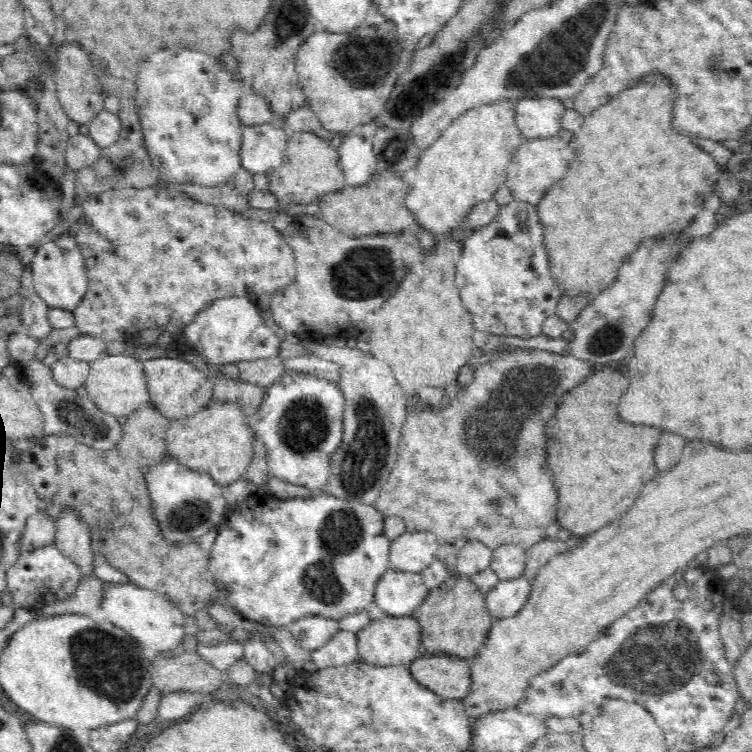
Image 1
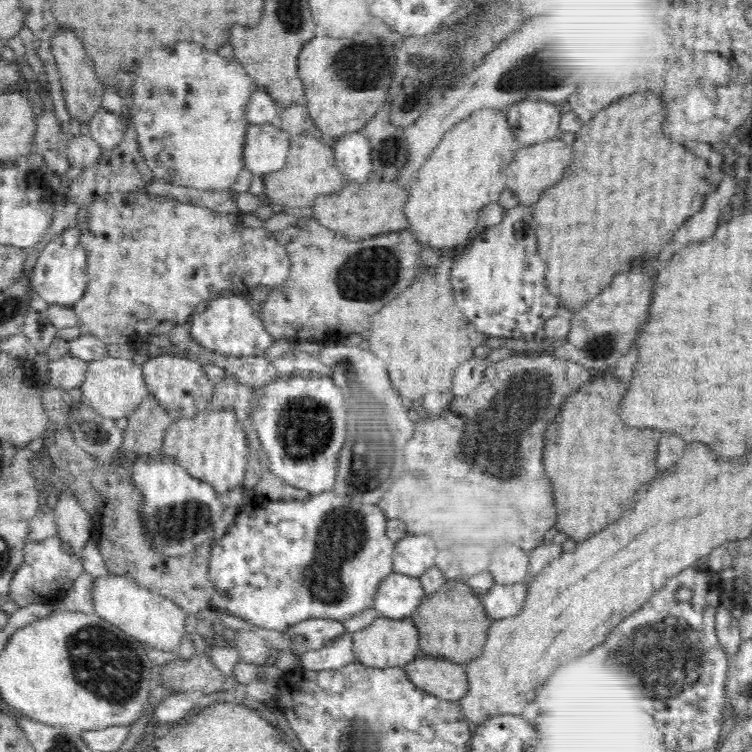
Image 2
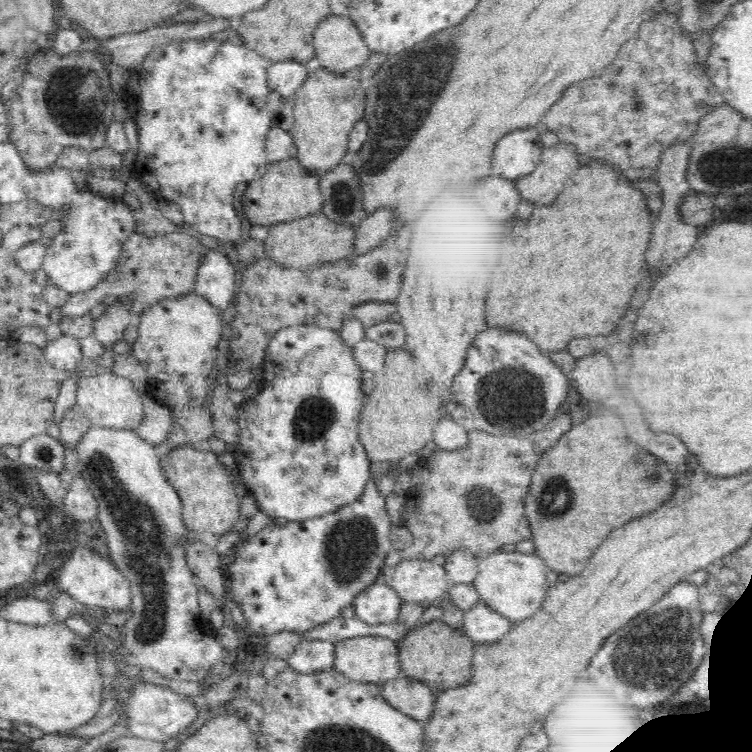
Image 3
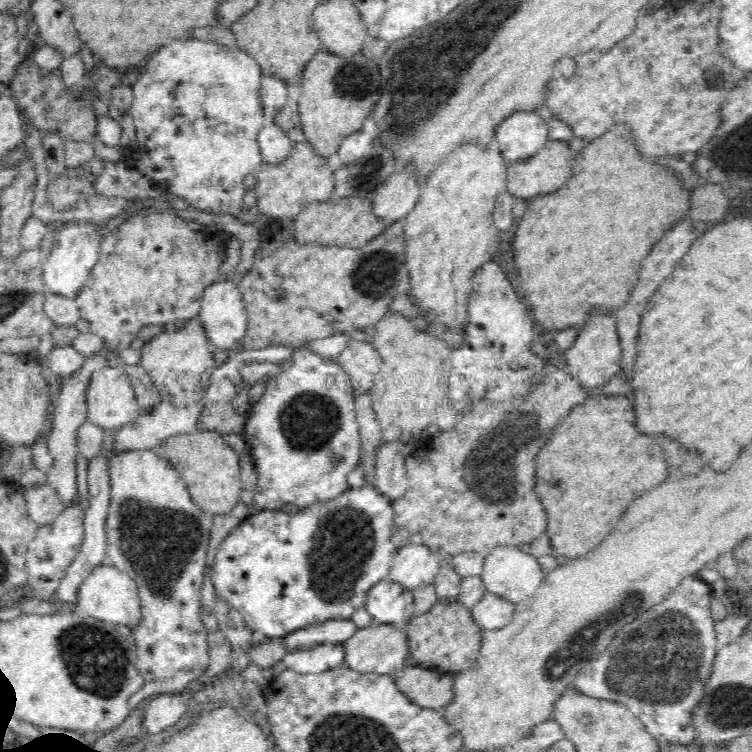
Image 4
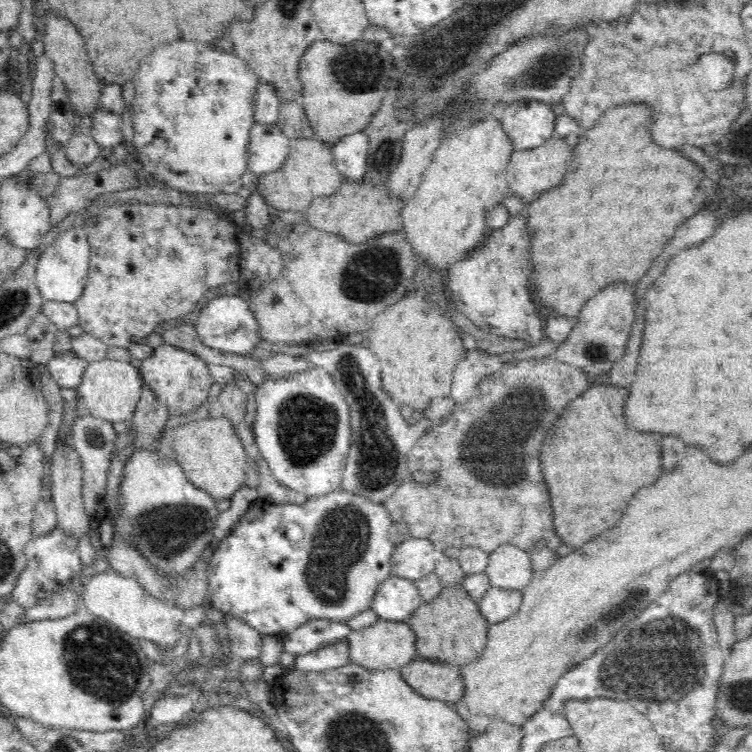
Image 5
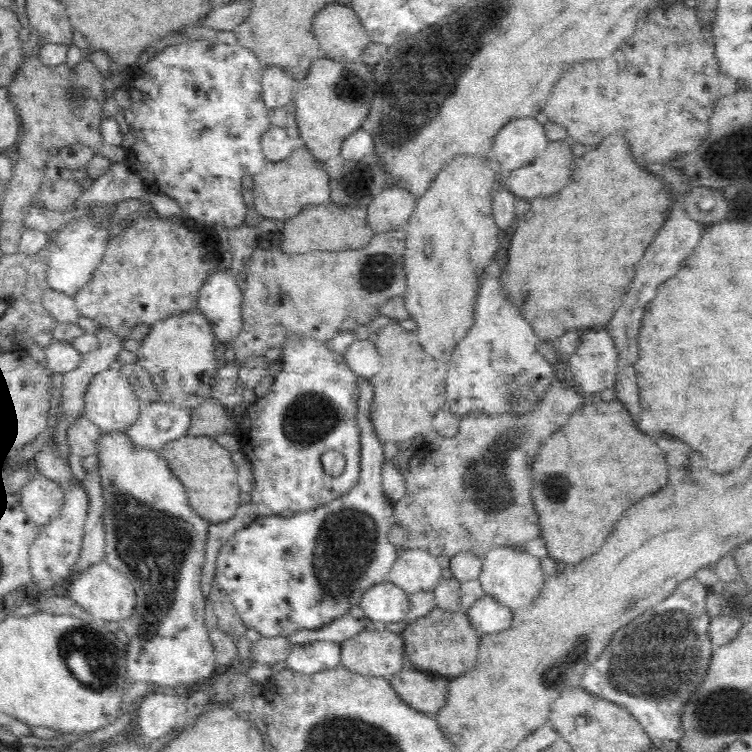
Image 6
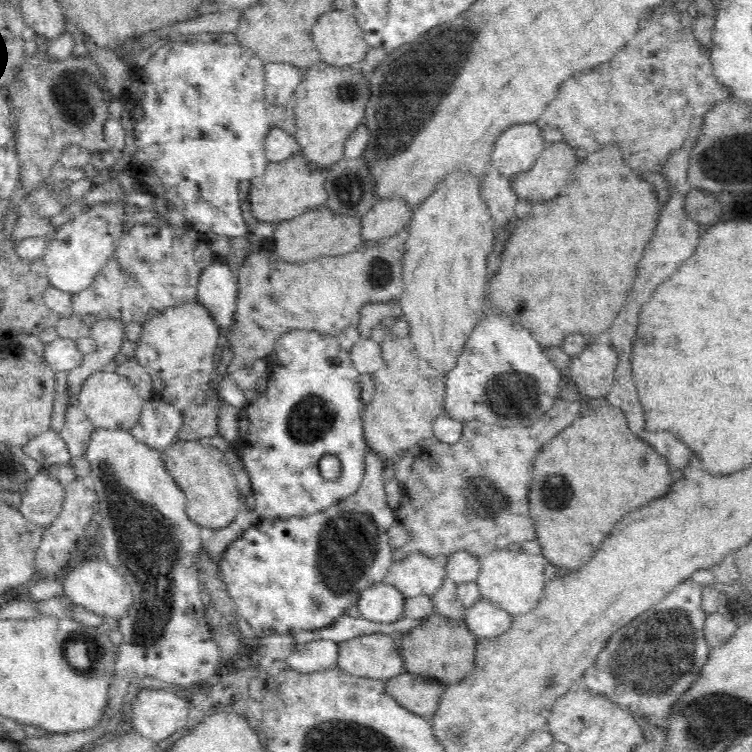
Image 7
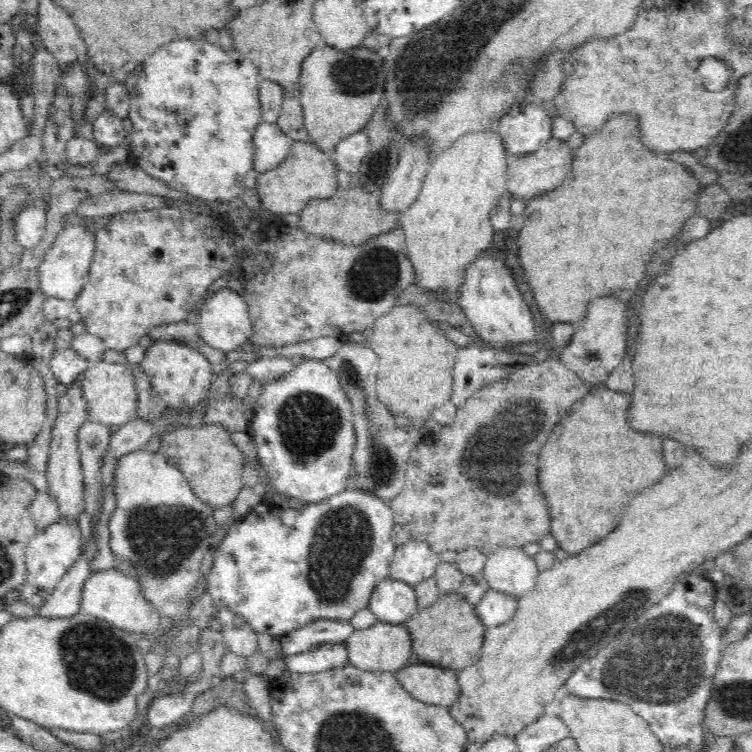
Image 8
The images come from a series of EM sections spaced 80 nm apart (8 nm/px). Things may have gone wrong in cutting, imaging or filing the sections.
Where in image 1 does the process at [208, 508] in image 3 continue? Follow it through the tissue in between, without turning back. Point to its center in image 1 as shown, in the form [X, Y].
[218, 441]

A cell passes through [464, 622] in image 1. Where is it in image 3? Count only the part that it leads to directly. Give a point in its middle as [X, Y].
[443, 658]

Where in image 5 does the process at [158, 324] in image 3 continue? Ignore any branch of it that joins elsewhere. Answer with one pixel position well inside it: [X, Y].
[182, 380]

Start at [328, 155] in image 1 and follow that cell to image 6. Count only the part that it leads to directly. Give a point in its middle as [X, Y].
[283, 190]

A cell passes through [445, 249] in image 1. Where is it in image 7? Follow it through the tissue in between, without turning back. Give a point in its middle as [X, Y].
[410, 394]

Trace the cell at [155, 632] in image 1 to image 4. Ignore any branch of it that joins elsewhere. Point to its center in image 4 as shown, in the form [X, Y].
[109, 595]

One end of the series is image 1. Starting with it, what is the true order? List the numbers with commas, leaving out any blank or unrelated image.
1, 2, 5, 8, 4, 6, 7, 3

